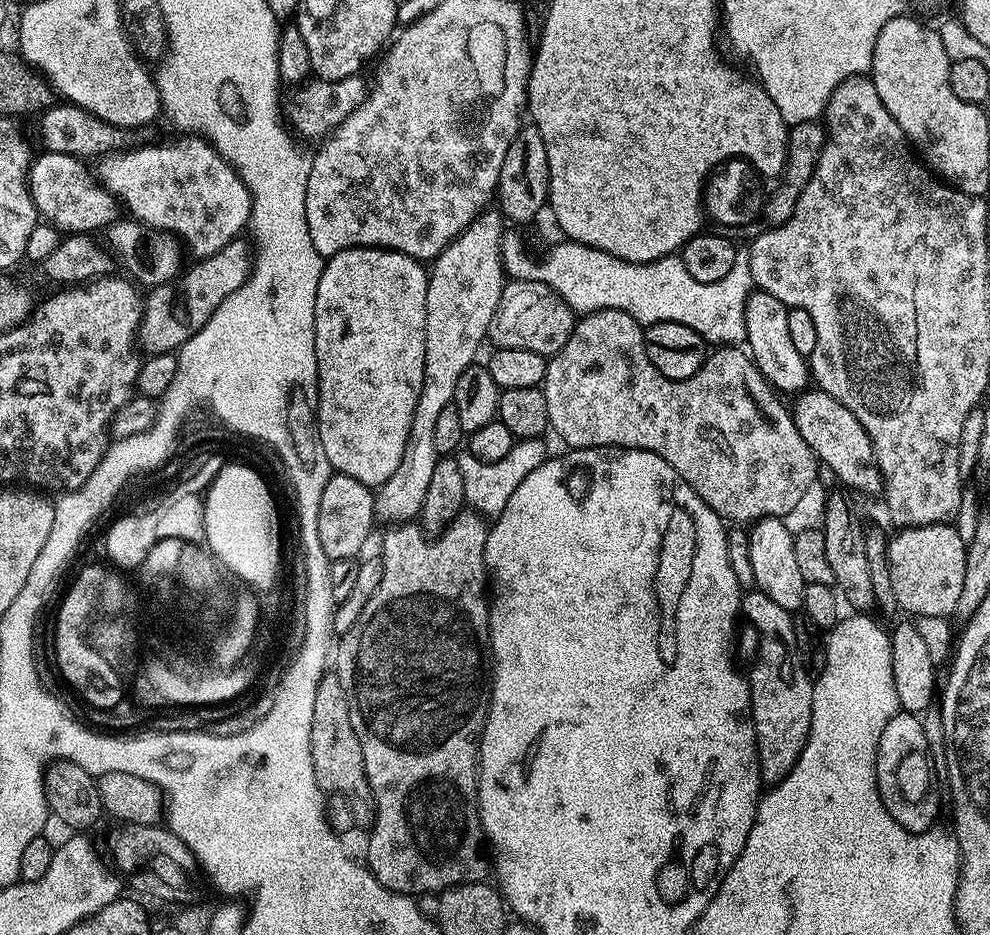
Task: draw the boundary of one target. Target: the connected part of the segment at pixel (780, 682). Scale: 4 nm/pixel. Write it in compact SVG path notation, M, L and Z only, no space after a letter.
M748 590L741 595L740 610L743 619L748 619L753 630L761 636L752 673L749 671L746 679L756 731L756 752L760 756L760 779L771 786L790 774L806 746L812 725L814 680L794 638L793 613L778 606L770 594L759 590Z

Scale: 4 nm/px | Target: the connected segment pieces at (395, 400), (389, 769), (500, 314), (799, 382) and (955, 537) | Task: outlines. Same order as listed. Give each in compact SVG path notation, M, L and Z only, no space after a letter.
M347 248L338 254L327 257L324 269L322 270L322 278L318 278L318 294L314 298L314 318L316 319L316 383L318 385L316 393L316 429L320 435L322 446L326 450L326 458L333 470L346 474L350 478L358 478L358 482L362 482L367 488L373 490L379 489L381 484L385 484L388 481L390 474L394 474L394 470L398 470L398 462L402 462L402 454L406 454L406 442L410 438L410 426L414 422L414 412L418 406L418 398L422 394L422 378L424 377L424 363L426 362L426 290L428 289L428 273L429 269L421 261L415 260L412 256L407 256L401 252L390 250L389 248Z
M463 510L449 522L446 529L437 536L425 535L421 525L416 522L400 522L392 528L384 536L384 553L379 557L382 562L382 582L378 582L378 590L374 590L374 594L370 594L370 602L366 602L366 607L362 609L362 614L358 614L358 622L354 622L354 626L350 626L350 630L346 630L344 636L339 637L338 643L334 648L334 665L337 678L342 682L342 690L346 690L348 701L350 702L350 722L354 726L354 734L358 734L358 742L362 742L362 762L366 766L366 779L372 791L372 803L376 806L376 819L373 820L368 836L368 860L366 859L366 867L369 872L375 876L377 882L382 887L388 888L392 892L403 892L406 896L420 898L423 892L433 892L439 894L446 888L453 888L456 884L479 884L487 881L490 876L490 860L484 857L484 848L486 837L484 828L480 824L480 800L478 799L478 741L481 732L484 731L484 723L488 717L488 703L492 697L492 635L490 634L490 581L488 578L488 567L484 561L486 554L486 538L488 537L489 525L486 523L485 517L481 516L475 510Z
M509 279L502 290L502 298L498 302L498 310L494 314L492 324L488 327L488 336L490 340L493 340L496 348L534 350L534 354L542 354L545 358L551 358L558 350L562 350L562 346L566 346L576 321L577 317L571 306L550 286L533 280Z
M754 290L746 302L746 348L761 374L777 393L799 394L809 387L810 364L805 356L798 354L790 338L788 324L789 305L778 302L774 294Z
M951 523L918 524L914 528L900 528L897 536L888 542L888 561L890 562L890 579L894 581L894 598L898 598L901 613L909 612L912 618L924 615L955 617L958 598L962 594L962 582L966 578L966 554L968 545L965 537L960 537Z

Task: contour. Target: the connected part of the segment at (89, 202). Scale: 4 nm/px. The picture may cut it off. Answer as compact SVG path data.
M41 151L28 168L28 189L37 213L62 234L96 234L118 218L118 201L84 164L79 156Z

